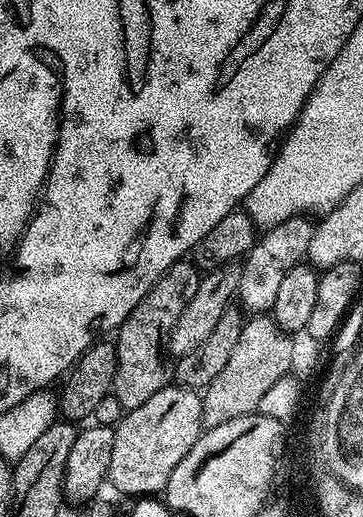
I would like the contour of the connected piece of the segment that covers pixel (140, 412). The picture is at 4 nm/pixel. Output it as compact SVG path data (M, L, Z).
M167 386L156 390L144 406L129 409L114 428L109 483L131 498L161 493L172 470L180 466L180 458L192 450L203 431L202 397L195 389Z

